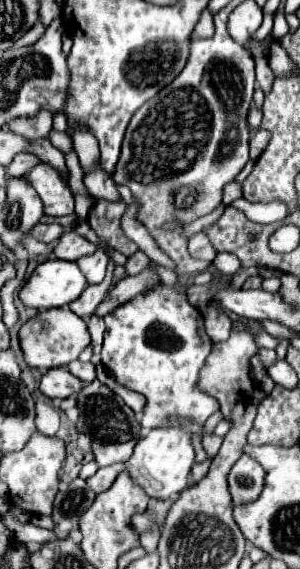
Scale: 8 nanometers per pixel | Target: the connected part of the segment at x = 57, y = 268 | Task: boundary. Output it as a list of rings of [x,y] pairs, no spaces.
[[[47,259],[25,281],[19,299],[25,307],[53,309],[75,301],[85,287],[87,279],[75,261]]]

